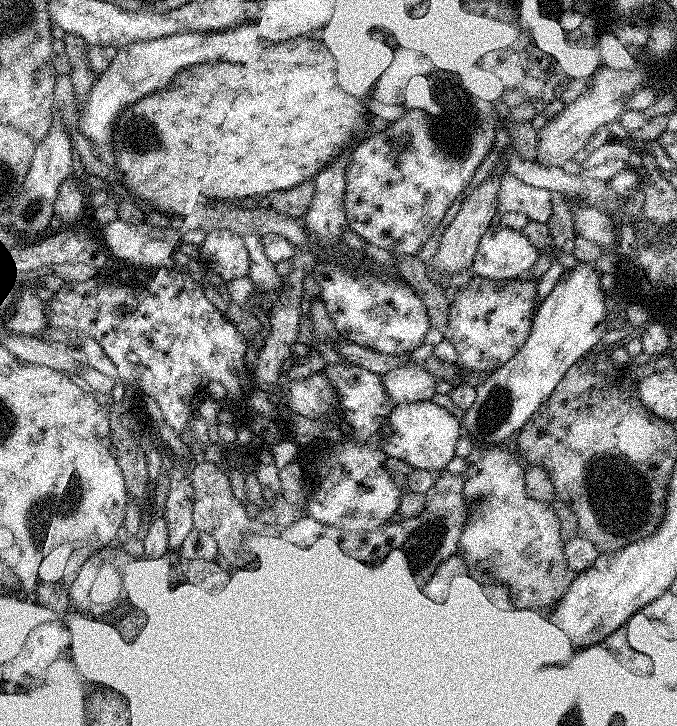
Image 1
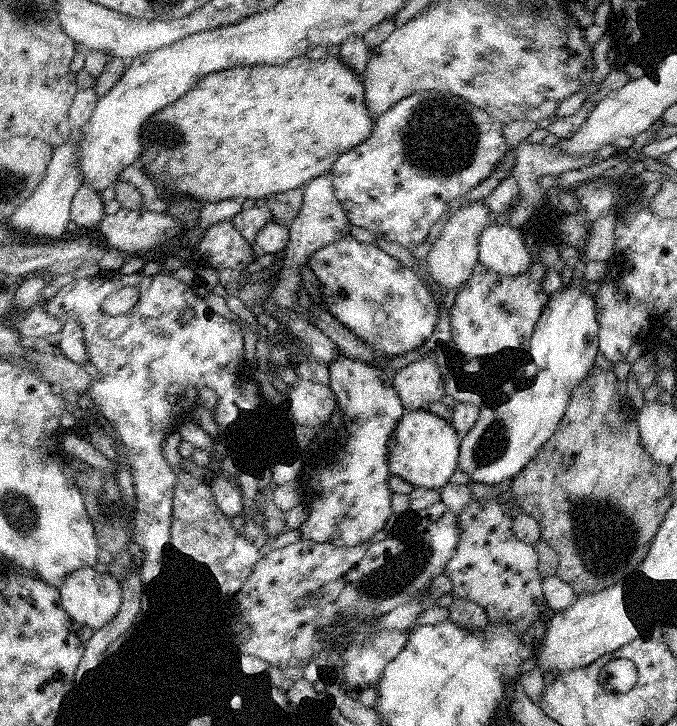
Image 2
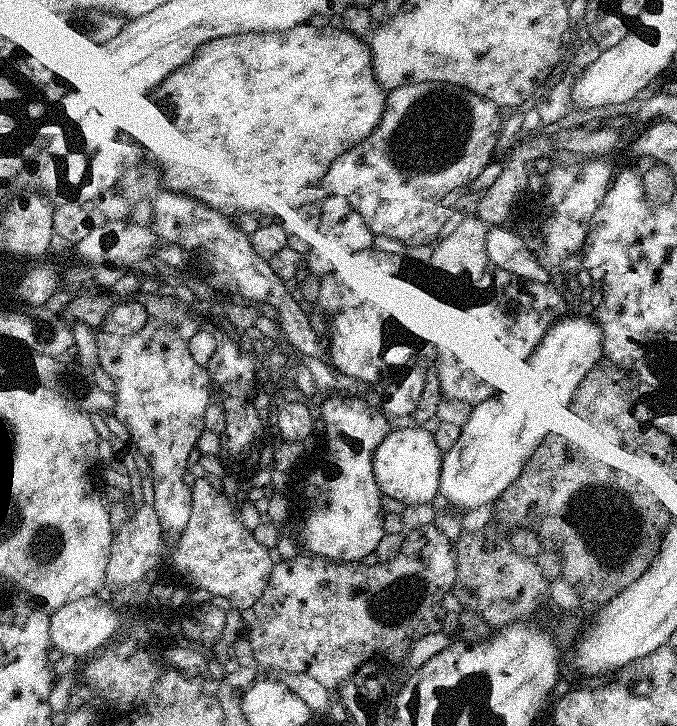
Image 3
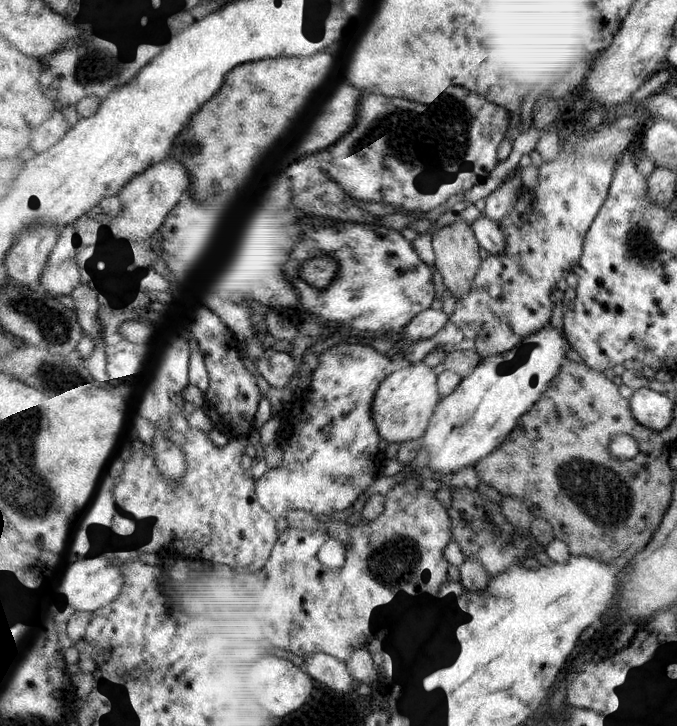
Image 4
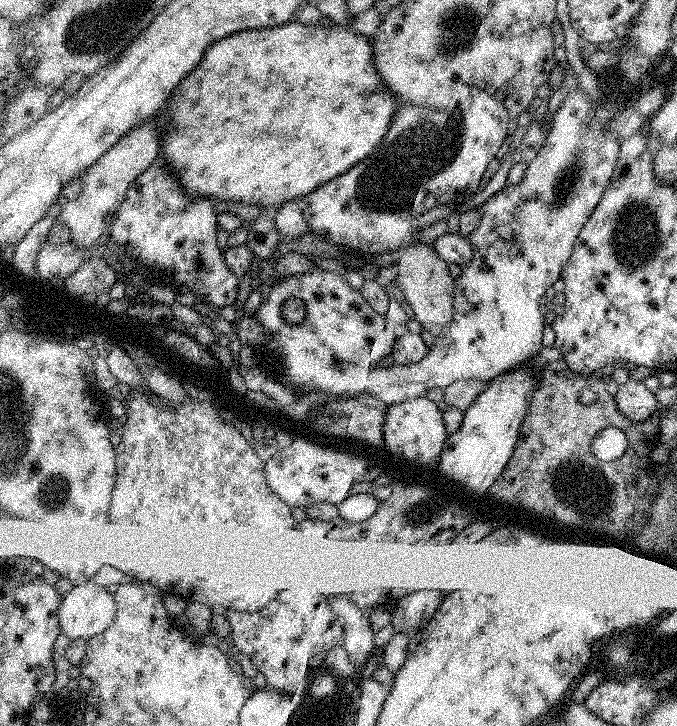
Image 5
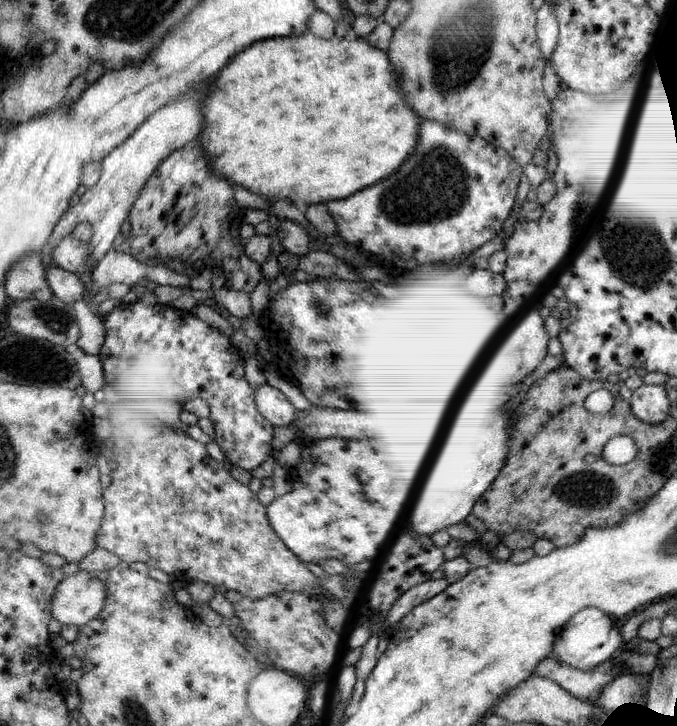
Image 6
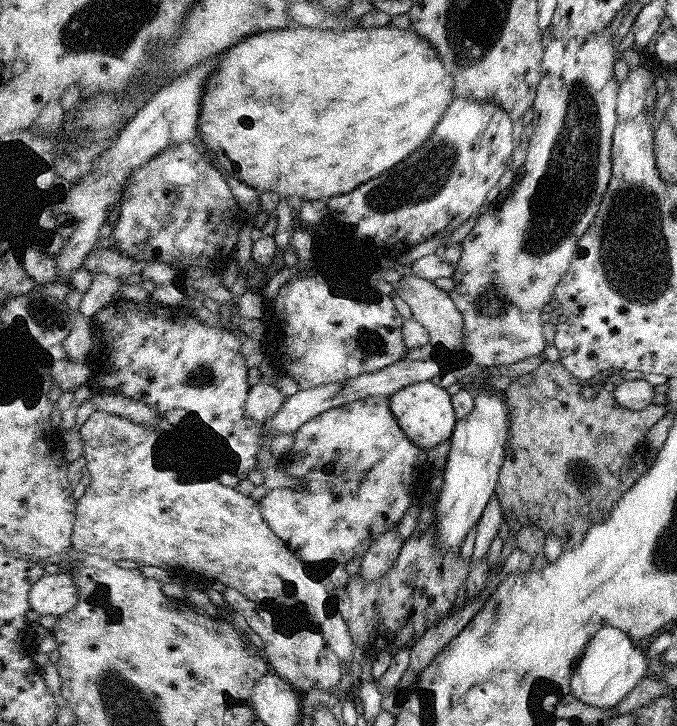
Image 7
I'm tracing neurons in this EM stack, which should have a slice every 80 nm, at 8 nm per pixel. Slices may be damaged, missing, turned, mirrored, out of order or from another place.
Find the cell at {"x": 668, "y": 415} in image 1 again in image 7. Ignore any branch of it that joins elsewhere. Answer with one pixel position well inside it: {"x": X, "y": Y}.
{"x": 636, "y": 394}

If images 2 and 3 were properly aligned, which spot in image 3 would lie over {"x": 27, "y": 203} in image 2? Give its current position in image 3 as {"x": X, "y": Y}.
{"x": 9, "y": 210}

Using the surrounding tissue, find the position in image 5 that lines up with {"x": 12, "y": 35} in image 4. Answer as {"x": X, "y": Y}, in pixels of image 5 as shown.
{"x": 6, "y": 1}

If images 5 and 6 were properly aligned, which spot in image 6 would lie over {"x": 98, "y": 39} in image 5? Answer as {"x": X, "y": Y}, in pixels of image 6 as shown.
{"x": 120, "y": 23}

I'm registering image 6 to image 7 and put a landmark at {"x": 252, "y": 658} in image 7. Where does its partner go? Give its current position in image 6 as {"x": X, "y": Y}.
{"x": 243, "y": 657}

